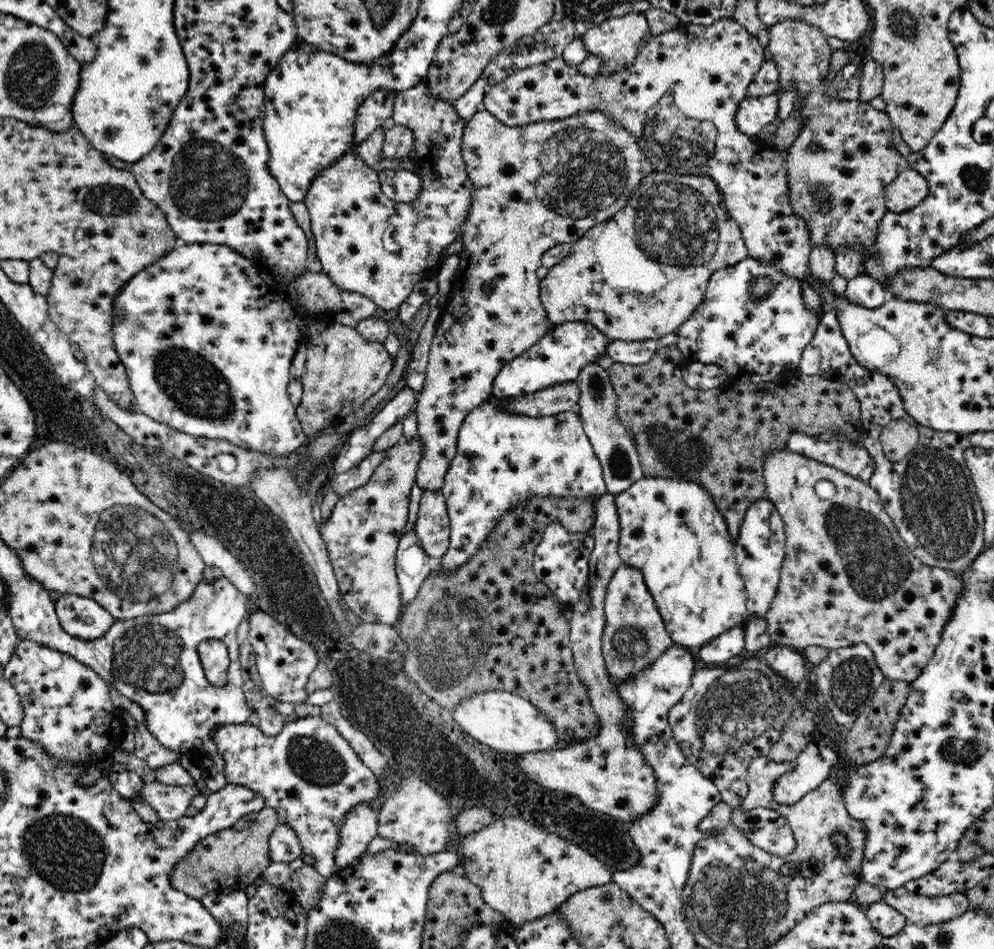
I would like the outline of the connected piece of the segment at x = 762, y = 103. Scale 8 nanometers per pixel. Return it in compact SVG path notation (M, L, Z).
M776 93L759 98L744 98L736 112L736 126L748 137L754 137L764 126L776 120L778 110L779 96Z

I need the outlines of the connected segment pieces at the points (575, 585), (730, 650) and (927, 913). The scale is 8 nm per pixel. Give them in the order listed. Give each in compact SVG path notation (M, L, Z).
M557 522L546 526L542 540L536 548L533 570L536 577L558 595L561 603L571 606L576 603L589 578L589 562L593 549L591 528L588 532L571 533Z
M742 625L731 629L728 633L712 638L701 646L696 653L701 666L721 666L732 656L740 654L745 648L745 630Z
M905 886L884 891L883 901L903 914L910 923L938 924L962 916L969 909L965 894L929 897L908 892Z

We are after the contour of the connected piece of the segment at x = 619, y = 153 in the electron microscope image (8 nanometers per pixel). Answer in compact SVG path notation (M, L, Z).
M488 110L476 112L471 120L468 120L463 130L462 136L462 156L465 164L465 172L468 173L469 182L472 183L472 208L468 210L466 223L462 223L460 237L462 239L463 251L458 254L459 265L455 271L454 279L451 283L449 299L440 312L450 314L454 318L455 325L451 328L437 326L431 342L428 364L426 364L426 378L421 392L416 400L417 436L421 438L423 455L417 470L417 485L424 491L440 491L444 484L444 477L447 473L451 460L456 456L456 443L459 428L464 422L465 416L480 403L492 398L493 382L500 369L508 364L520 354L524 354L528 348L536 344L541 336L544 336L553 324L547 320L542 299L540 298L540 279L536 277L536 269L541 266L541 258L544 252L553 246L576 242L584 236L584 233L598 223L605 222L615 216L634 194L635 188L640 181L651 172L654 166L644 157L637 142L637 137L633 136L620 121L615 121L609 114L598 110L574 114L568 118L560 120L542 120L524 126L511 127L500 120L497 120Z

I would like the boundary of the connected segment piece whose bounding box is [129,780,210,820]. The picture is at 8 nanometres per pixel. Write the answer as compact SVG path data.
M156 780L154 782L145 783L139 790L139 793L130 798L129 801L134 803L136 798L141 798L141 800L145 800L157 812L159 820L178 820L184 816L186 808L190 806L190 800L200 793L204 793L206 796L210 795L201 784L196 784L195 786L170 786Z

